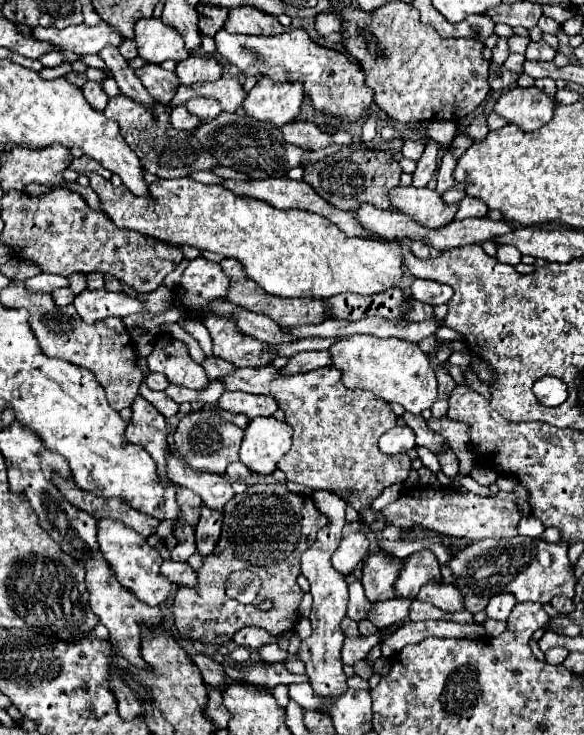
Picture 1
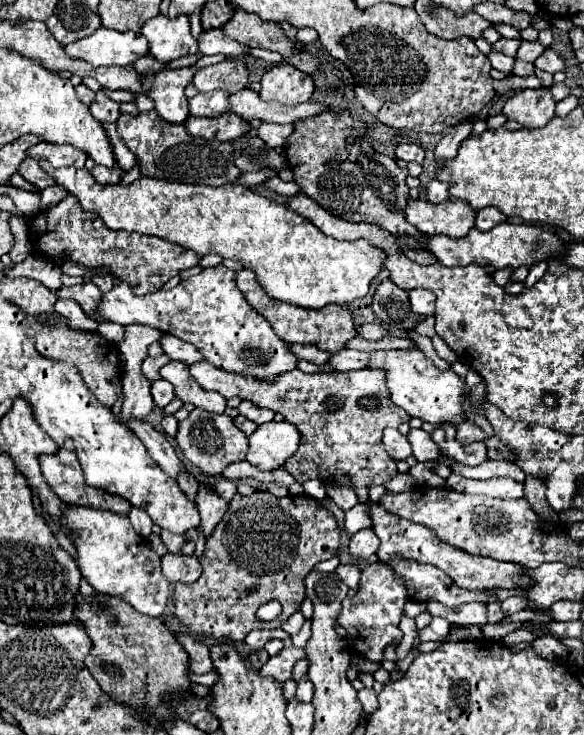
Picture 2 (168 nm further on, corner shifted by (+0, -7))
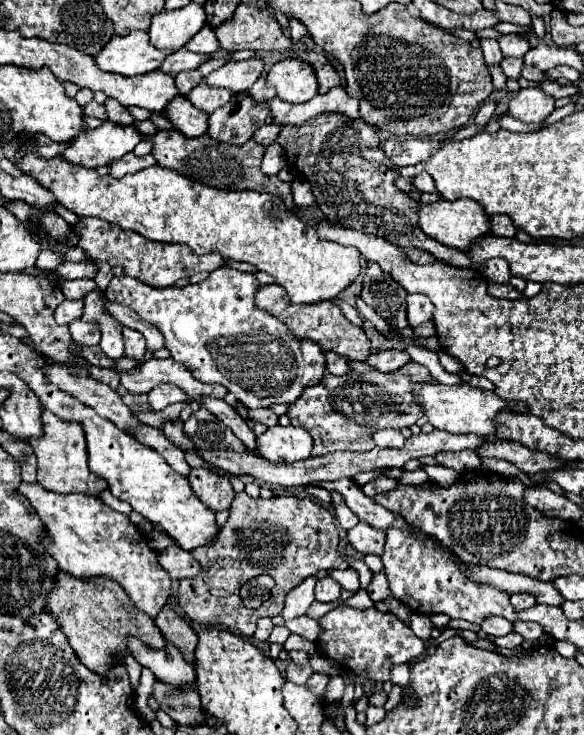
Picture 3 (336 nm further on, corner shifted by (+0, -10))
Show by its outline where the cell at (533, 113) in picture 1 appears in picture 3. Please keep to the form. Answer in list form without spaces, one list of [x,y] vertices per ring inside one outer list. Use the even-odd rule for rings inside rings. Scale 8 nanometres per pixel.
[[[535,87],[521,89],[509,103],[511,117],[523,123],[541,123],[555,109],[555,99]]]

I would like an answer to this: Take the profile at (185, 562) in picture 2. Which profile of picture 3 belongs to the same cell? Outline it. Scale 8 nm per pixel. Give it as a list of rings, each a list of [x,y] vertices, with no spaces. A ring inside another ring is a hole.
[[[169,545],[167,549],[163,549],[159,553],[159,563],[161,567],[169,573],[171,579],[187,579],[187,577],[195,577],[199,575],[201,567],[199,561],[195,561],[191,557],[191,553],[183,551],[179,545]]]

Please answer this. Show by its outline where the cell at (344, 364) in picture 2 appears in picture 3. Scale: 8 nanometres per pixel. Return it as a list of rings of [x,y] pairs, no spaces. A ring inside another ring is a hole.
[[[379,351],[379,353],[371,353],[363,363],[367,363],[369,367],[373,369],[379,369],[379,371],[391,371],[391,369],[397,369],[401,365],[405,365],[409,361],[409,355],[403,351]]]

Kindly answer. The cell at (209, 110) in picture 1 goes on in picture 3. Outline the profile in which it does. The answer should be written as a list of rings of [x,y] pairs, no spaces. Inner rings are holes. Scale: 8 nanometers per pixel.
[[[201,81],[201,85],[197,85],[191,95],[189,95],[189,101],[201,109],[203,113],[211,115],[215,109],[223,107],[227,101],[231,99],[231,93],[227,89],[215,89],[215,87],[207,87],[205,81]]]

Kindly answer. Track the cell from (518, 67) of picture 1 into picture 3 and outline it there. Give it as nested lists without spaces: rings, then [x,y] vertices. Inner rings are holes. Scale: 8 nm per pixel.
[[[481,39],[481,49],[483,49],[483,57],[485,57],[485,63],[489,67],[495,67],[501,63],[503,55],[501,55],[501,49],[497,45],[495,39]]]

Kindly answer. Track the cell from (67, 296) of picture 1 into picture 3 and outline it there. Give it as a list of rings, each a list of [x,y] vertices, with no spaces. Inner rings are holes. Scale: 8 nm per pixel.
[[[77,299],[77,301],[63,301],[57,307],[57,311],[55,311],[55,321],[59,325],[69,325],[71,321],[81,317],[81,311],[83,311],[83,301],[81,299]]]

